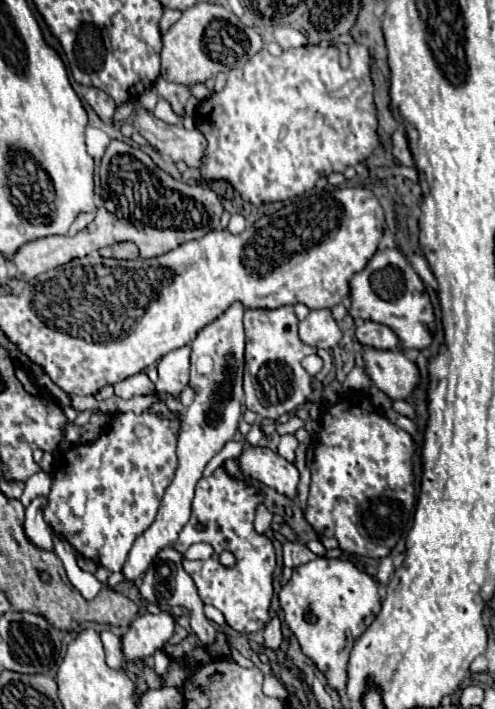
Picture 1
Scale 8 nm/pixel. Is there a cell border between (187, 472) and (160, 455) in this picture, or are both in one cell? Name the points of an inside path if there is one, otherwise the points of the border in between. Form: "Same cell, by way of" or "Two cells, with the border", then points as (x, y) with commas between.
Two cells, with the border (139, 536), (153, 523), (161, 505), (161, 500), (165, 495), (165, 490), (171, 485), (175, 477), (175, 472), (178, 468), (176, 447), (183, 414)

